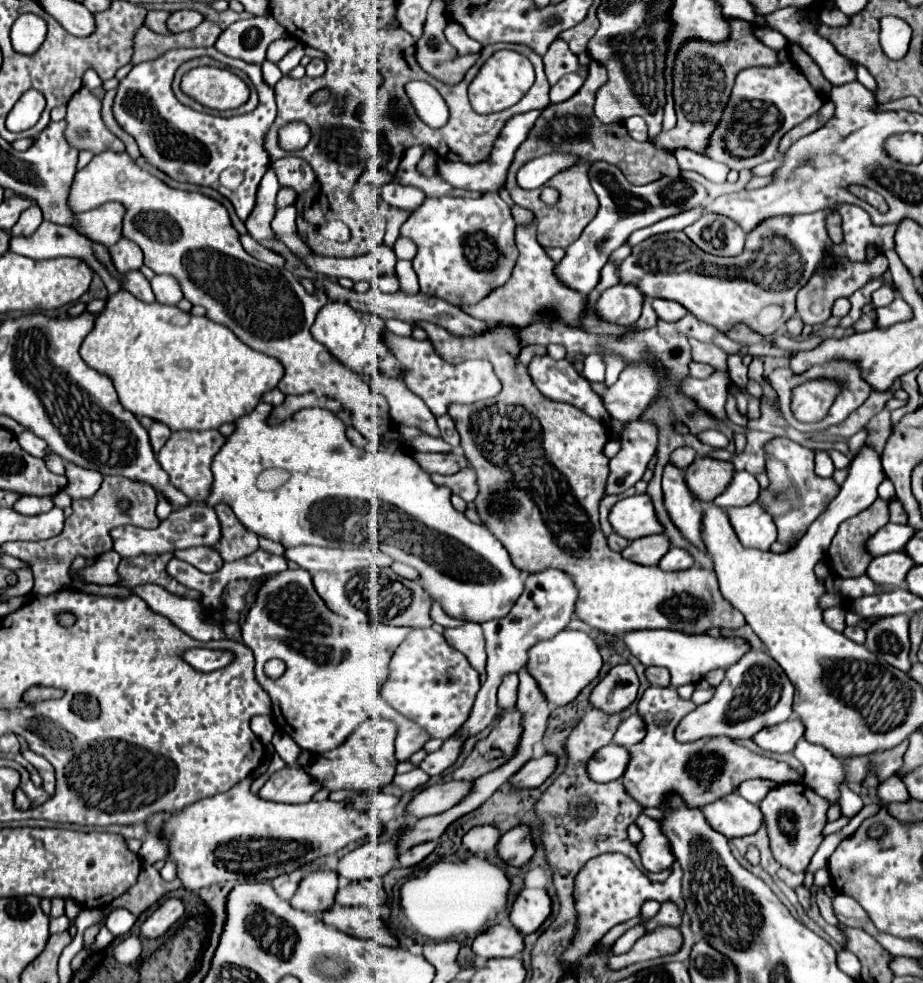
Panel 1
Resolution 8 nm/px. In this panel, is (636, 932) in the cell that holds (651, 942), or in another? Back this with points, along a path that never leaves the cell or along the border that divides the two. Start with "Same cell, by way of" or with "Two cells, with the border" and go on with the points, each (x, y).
Two cells, with the border (610, 954), (618, 956), (627, 953), (634, 946), (634, 943), (636, 943), (636, 941), (640, 939), (640, 937), (643, 937), (645, 935), (645, 932)

